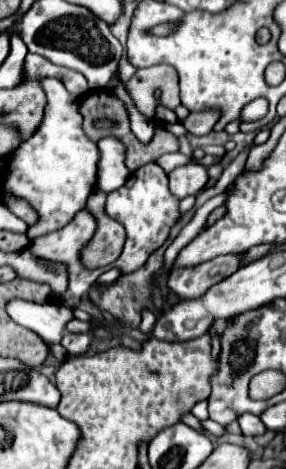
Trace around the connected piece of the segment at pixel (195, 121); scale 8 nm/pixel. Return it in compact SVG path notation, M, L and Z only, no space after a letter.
M191 111L185 119L181 119L181 125L191 135L207 135L213 131L217 121L219 121L217 111Z

